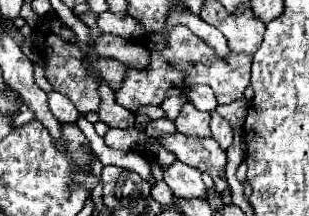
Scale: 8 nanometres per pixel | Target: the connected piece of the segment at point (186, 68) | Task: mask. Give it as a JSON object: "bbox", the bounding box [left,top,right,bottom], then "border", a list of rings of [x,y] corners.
{"bbox":[115,27,251,113],"border":[[[173,27],[169,45],[163,51],[151,51],[151,67],[147,71],[127,69],[125,85],[119,89],[119,93],[115,93],[115,101],[135,113],[145,105],[161,105],[167,89],[179,87],[187,91],[191,85],[203,83],[213,89],[219,105],[229,105],[243,97],[243,91],[249,87],[249,79],[251,57],[247,53],[229,53],[227,59],[221,59],[203,39],[199,39],[187,27]]]}

